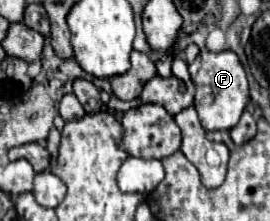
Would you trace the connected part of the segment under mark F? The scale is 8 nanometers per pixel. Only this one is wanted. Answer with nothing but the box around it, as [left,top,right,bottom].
[189,51,249,131]

